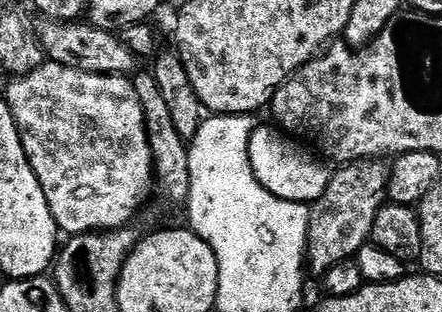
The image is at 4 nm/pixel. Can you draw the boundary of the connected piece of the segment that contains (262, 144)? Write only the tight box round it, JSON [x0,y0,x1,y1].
[249,126,331,203]

